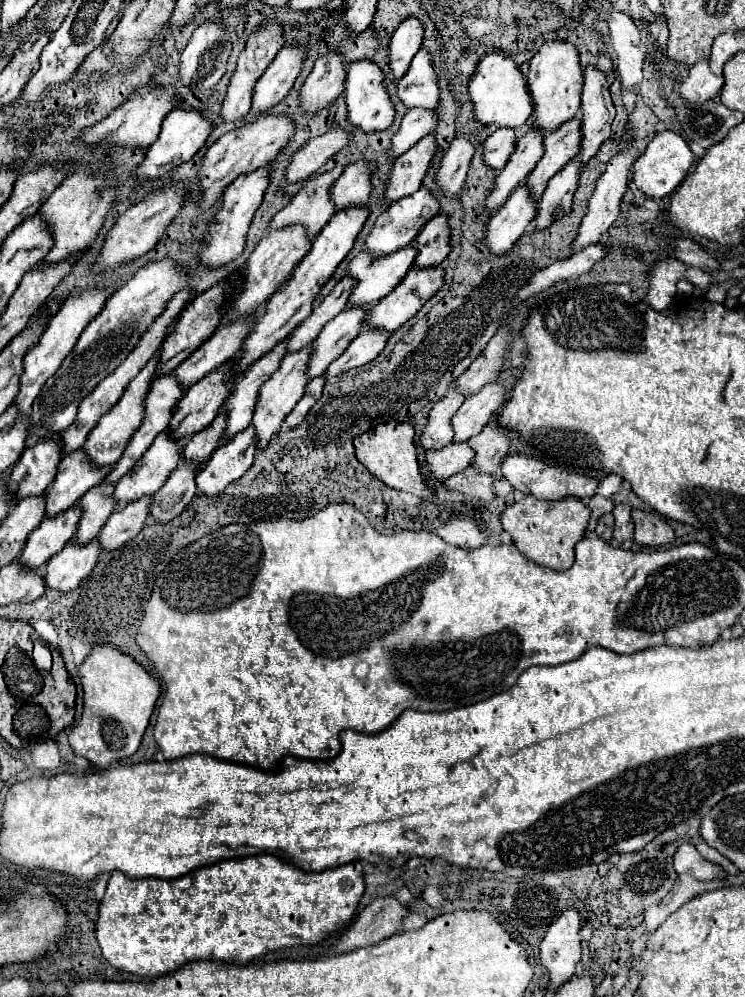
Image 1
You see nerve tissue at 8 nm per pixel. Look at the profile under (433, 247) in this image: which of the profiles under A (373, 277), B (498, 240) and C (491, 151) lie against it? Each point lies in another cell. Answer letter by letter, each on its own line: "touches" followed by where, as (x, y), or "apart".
A: touches (415, 254)
B: apart
C: apart

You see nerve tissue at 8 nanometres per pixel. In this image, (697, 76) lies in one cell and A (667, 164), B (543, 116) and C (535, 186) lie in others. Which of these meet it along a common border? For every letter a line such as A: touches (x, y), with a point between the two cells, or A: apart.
A: apart
B: apart
C: apart

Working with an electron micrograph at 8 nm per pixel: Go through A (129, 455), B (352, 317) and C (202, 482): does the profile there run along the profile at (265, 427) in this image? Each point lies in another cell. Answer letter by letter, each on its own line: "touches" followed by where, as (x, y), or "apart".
A: apart
B: touches (304, 364)
C: touches (254, 436)

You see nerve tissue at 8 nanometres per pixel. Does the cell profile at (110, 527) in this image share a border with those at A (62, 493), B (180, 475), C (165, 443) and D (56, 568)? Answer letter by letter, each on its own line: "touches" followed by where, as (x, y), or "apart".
A: apart
B: touches (148, 508)
C: touches (134, 501)
D: touches (99, 544)

